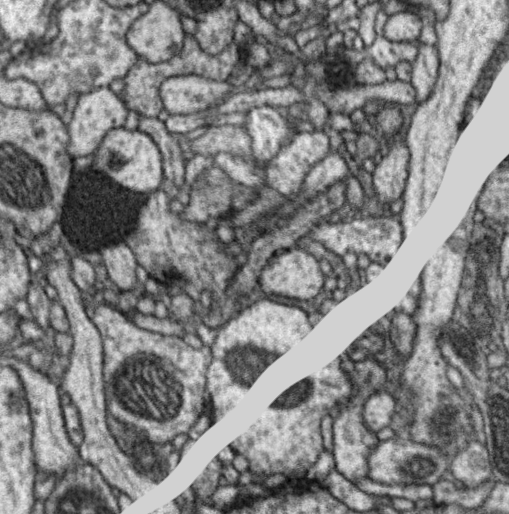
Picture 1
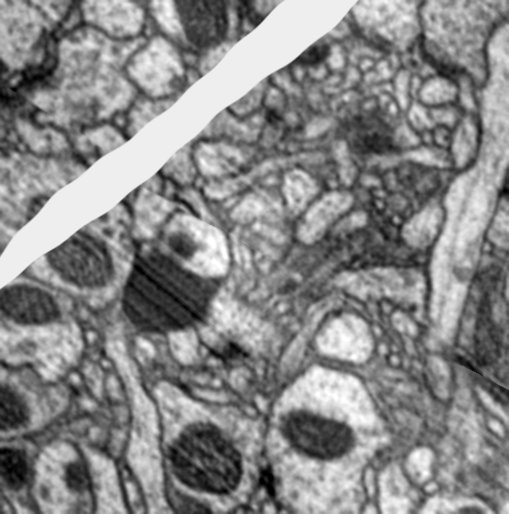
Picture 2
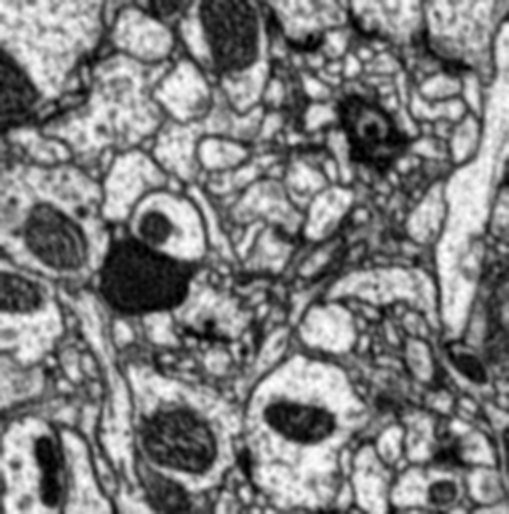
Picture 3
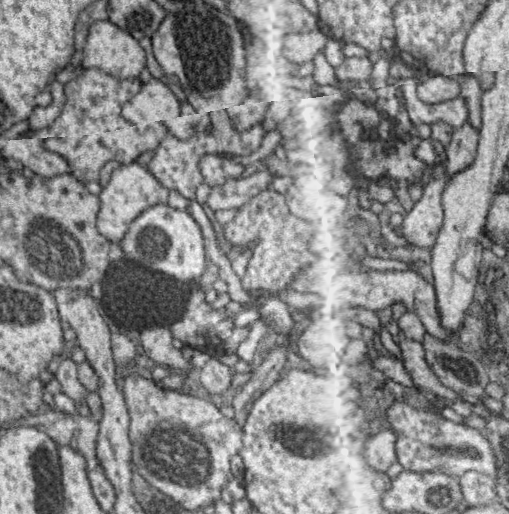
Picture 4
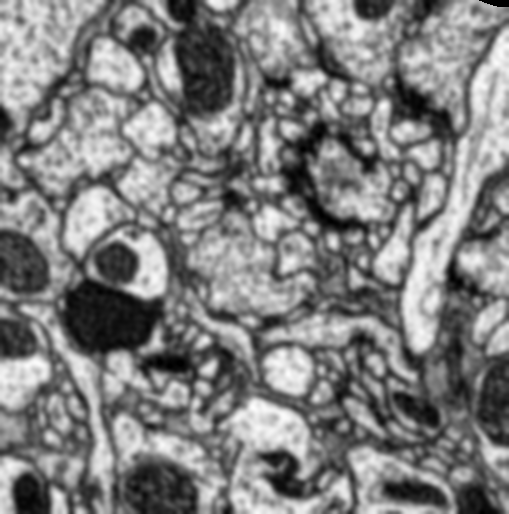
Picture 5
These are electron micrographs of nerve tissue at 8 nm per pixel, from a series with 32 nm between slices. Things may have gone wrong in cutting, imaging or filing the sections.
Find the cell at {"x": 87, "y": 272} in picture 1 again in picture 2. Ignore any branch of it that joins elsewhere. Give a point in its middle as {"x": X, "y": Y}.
{"x": 146, "y": 353}

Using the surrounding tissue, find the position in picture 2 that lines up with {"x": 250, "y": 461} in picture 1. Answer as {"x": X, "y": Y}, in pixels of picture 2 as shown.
{"x": 294, "y": 513}

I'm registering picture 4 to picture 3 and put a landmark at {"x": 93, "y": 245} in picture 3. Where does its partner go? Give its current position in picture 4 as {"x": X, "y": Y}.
{"x": 92, "y": 259}

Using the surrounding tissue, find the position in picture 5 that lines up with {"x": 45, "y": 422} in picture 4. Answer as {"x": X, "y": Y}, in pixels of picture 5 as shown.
{"x": 32, "y": 455}

